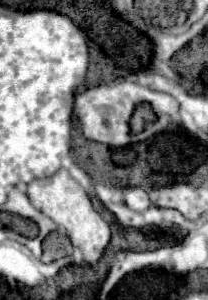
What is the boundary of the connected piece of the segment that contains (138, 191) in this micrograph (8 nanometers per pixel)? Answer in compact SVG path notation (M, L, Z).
M129 187L125 189L125 203L133 211L145 211L151 207L149 193L143 187Z

